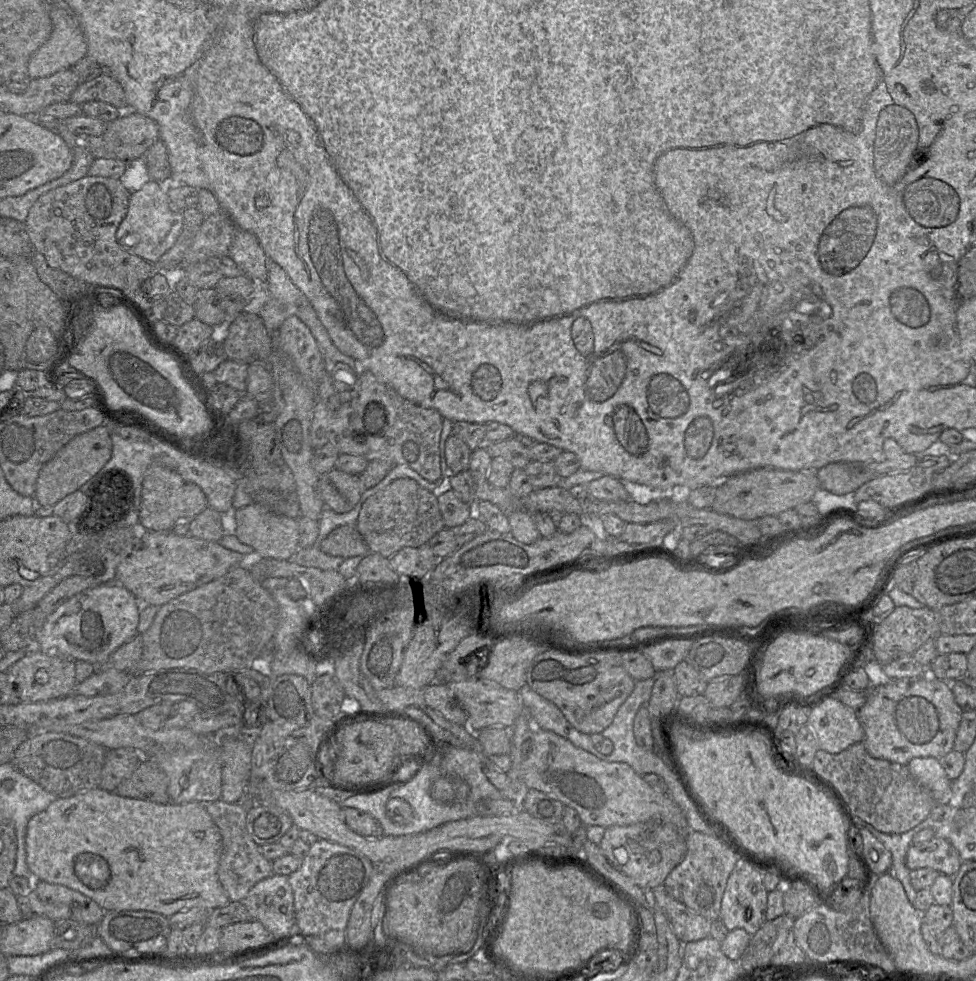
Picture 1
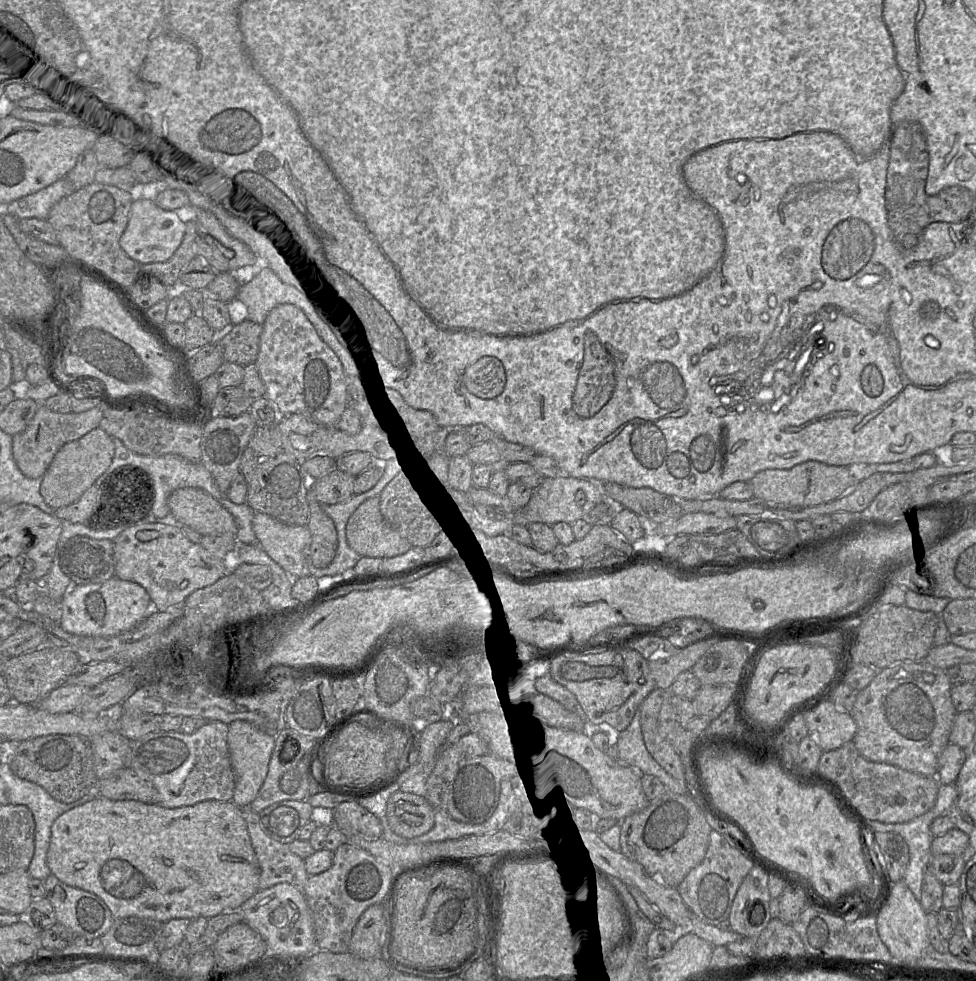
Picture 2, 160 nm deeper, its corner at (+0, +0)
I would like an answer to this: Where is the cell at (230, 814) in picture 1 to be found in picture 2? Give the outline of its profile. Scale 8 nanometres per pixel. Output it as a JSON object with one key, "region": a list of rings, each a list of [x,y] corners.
{"region":[[[249,807],[242,808],[242,812],[260,867],[259,889],[289,883],[303,891],[309,878],[305,860],[292,853],[288,844],[282,844],[268,836],[262,828],[258,813]]]}

